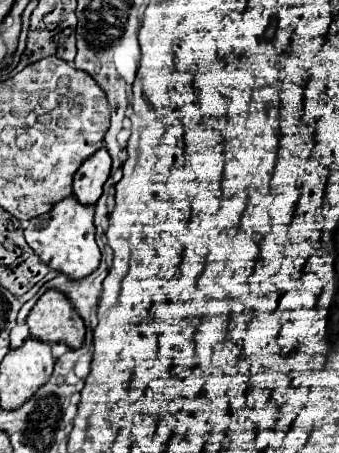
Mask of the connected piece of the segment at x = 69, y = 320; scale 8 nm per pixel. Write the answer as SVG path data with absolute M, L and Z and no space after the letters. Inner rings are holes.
M47 289L27 317L31 335L41 341L63 341L71 349L81 347L85 323L71 301L59 289Z

